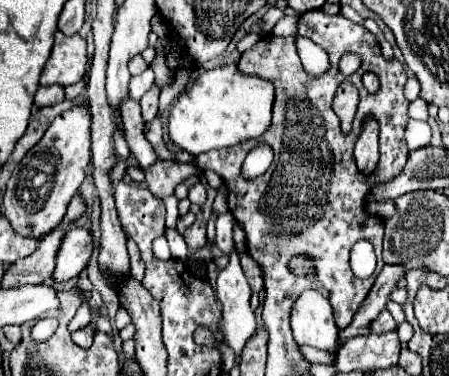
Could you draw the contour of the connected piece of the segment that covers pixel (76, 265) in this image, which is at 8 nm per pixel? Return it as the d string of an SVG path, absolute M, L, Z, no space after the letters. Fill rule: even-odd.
M70 227L62 239L62 247L56 257L54 279L68 281L76 277L88 265L92 249L92 231L88 227Z

